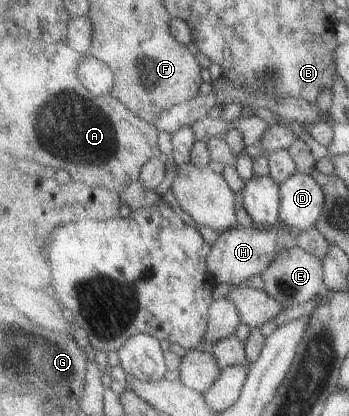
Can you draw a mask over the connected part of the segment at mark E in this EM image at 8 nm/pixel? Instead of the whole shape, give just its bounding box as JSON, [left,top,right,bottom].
[260,247,328,308]

